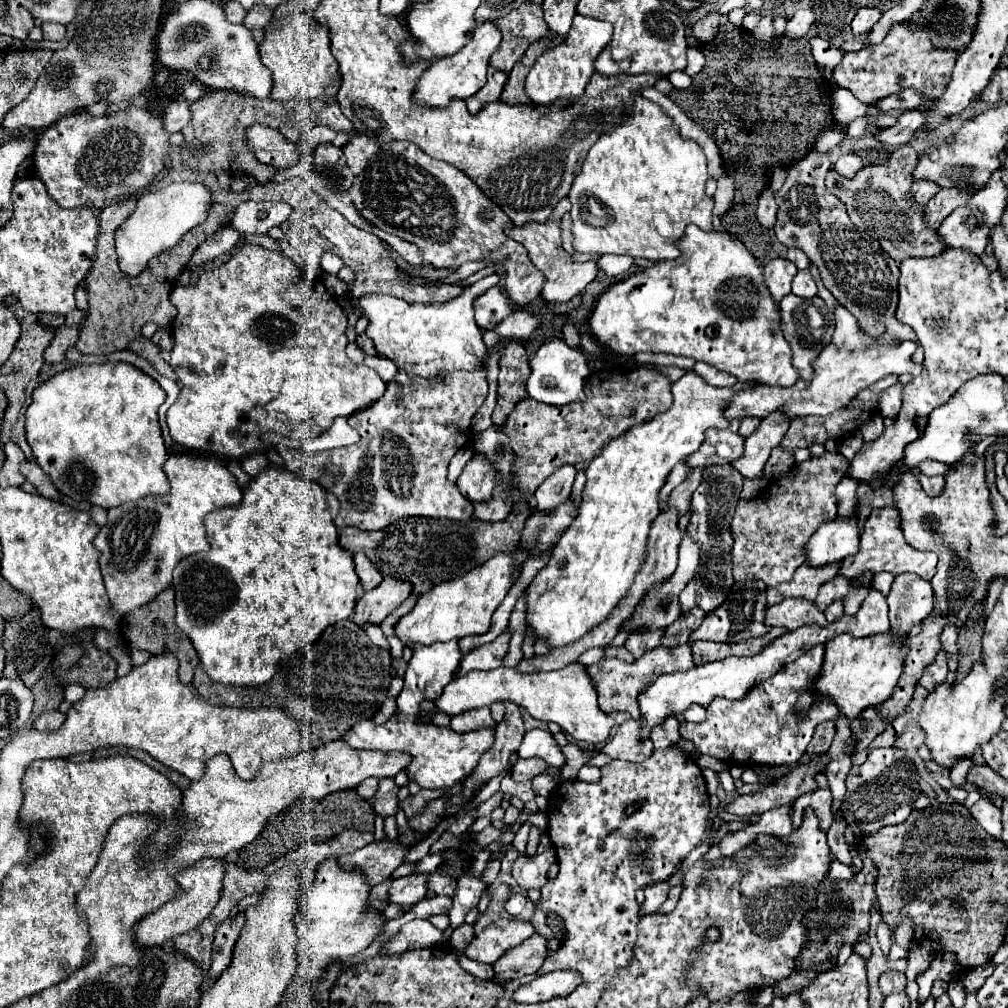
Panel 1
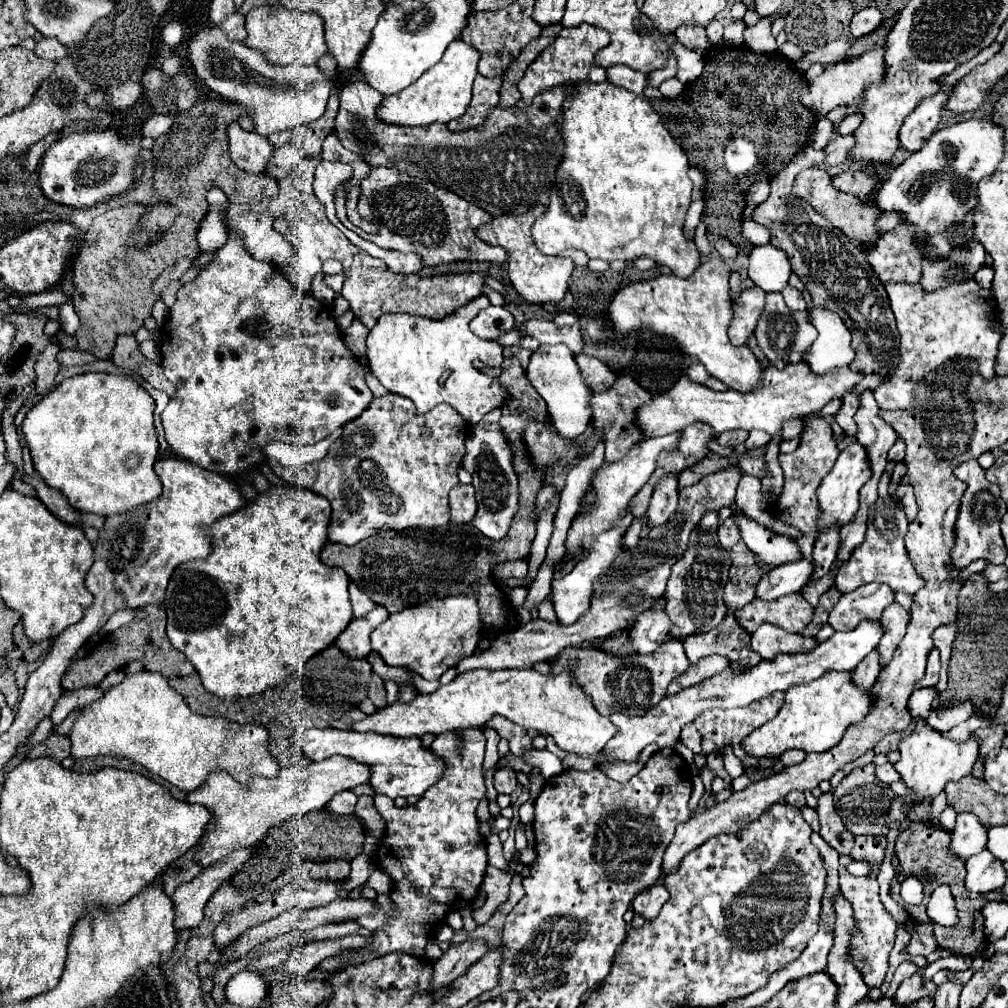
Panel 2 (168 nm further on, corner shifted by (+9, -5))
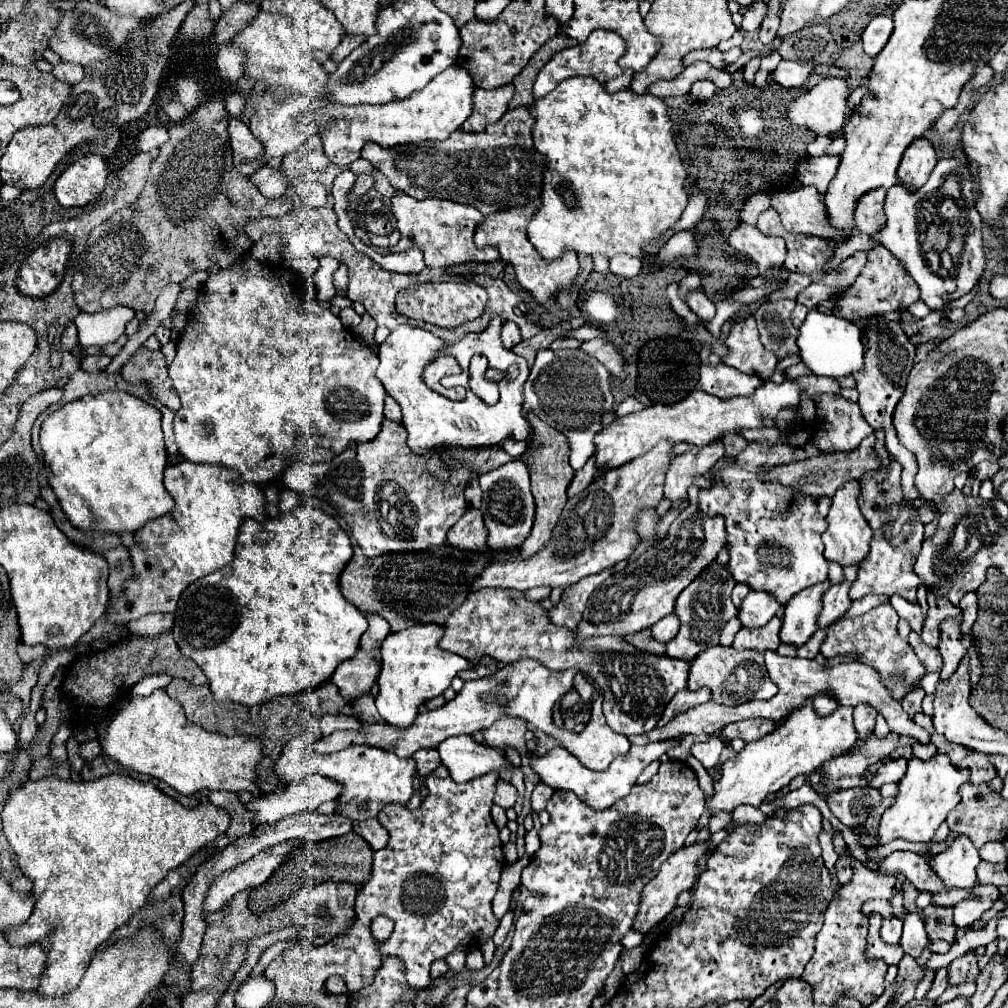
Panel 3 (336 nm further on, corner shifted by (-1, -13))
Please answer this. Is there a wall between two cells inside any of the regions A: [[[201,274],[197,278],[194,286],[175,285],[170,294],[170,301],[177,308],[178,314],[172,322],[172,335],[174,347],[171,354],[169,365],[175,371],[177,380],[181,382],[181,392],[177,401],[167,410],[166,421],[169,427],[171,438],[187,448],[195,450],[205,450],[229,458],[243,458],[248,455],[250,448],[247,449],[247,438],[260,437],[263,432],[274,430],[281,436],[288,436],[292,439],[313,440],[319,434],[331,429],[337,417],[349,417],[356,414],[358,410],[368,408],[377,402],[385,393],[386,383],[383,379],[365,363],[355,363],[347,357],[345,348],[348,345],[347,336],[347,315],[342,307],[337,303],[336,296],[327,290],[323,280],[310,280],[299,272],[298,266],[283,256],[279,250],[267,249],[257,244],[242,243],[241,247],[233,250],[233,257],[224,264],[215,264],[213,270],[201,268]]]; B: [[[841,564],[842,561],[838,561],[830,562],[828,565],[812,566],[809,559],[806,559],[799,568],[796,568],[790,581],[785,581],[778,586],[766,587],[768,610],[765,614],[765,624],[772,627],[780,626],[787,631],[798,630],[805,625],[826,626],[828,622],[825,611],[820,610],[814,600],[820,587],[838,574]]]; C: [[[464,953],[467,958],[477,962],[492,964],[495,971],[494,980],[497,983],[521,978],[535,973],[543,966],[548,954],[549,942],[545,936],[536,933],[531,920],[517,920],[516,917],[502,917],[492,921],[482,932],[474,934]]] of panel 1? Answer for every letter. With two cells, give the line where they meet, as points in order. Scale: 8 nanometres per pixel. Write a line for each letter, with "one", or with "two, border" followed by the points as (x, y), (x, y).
A: one
B: two, border (813, 601), (807, 597), (791, 596), (783, 598), (768, 607)
C: two, border (536, 933), (506, 950), (492, 964)

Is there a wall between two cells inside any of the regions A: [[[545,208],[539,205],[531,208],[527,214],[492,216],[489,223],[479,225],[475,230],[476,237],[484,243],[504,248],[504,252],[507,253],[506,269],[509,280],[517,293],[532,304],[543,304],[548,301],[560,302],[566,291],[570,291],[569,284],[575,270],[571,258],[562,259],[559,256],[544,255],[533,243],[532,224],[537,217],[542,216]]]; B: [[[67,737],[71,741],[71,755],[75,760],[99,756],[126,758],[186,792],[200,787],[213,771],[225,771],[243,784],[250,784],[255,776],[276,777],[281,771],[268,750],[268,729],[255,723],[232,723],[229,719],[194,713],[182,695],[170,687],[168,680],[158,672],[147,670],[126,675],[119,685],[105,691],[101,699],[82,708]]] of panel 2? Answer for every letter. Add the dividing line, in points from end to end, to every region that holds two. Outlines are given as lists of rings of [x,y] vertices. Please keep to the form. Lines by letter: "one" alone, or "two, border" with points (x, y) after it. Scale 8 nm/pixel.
A: one
B: one

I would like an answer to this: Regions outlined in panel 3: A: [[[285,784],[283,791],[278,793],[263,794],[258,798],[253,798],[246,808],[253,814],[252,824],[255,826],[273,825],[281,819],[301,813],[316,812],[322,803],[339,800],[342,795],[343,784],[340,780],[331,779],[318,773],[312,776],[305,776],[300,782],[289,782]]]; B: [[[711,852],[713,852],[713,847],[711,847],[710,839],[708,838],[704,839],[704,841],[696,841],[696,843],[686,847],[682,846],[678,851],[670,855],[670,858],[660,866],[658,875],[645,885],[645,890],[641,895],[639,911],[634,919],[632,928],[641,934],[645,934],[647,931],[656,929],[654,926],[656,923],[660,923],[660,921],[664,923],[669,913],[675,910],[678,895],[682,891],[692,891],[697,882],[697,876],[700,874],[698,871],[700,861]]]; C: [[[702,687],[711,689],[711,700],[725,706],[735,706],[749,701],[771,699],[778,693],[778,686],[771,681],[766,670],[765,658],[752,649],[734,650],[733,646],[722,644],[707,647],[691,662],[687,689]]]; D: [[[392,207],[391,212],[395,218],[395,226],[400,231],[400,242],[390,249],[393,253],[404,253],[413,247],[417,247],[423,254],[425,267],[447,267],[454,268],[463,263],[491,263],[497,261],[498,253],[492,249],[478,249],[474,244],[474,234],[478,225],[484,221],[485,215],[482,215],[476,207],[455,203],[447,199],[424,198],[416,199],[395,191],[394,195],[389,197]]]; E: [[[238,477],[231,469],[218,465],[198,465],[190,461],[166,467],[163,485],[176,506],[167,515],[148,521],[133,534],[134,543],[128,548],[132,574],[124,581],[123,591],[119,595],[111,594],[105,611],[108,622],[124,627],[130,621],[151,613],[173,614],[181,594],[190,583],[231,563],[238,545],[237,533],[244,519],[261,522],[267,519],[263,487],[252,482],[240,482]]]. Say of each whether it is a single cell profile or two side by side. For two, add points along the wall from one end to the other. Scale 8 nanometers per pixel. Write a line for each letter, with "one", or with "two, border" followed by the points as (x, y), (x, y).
A: one
B: one
C: one
D: one
E: one

